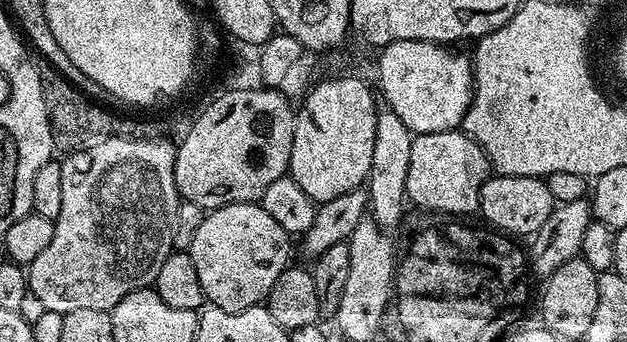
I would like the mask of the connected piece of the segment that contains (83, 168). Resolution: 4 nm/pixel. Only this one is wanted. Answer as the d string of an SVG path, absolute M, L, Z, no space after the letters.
M125 136L103 137L86 149L70 152L61 161L61 170L63 171L63 204L59 207L59 215L56 221L53 222L55 235L51 235L51 244L40 253L39 259L35 259L27 266L28 292L32 293L35 299L39 299L42 310L67 314L71 311L83 311L83 307L91 307L91 311L112 311L119 303L119 299L123 299L131 291L150 288L156 282L159 275L159 267L163 267L163 263L175 249L173 244L173 228L177 225L177 206L179 204L175 183L177 150L174 142L171 143L167 140Z

